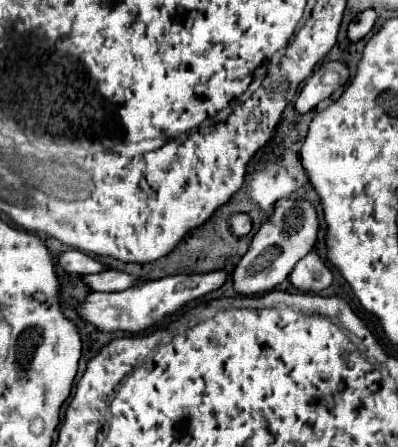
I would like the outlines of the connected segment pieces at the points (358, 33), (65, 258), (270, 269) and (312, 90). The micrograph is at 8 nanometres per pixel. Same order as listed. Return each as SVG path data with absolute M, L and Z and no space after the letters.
M367 9L367 11L359 13L357 19L349 25L349 39L351 39L351 41L363 39L363 37L373 29L375 21L377 21L377 13L375 13L373 9Z
M75 249L63 253L59 257L59 263L67 273L75 273L75 275L93 275L93 273L105 271L103 263L99 263L97 259L89 257L87 253L81 253L81 251L75 251Z
M281 199L275 203L275 211L269 221L255 233L249 251L243 255L233 271L233 285L243 295L267 293L287 279L291 269L301 257L313 251L319 233L317 211L307 199Z
M329 61L323 63L305 83L305 87L301 89L297 101L295 101L295 109L299 113L307 113L311 111L319 101L331 97L339 87L343 87L349 81L349 67L345 61Z

